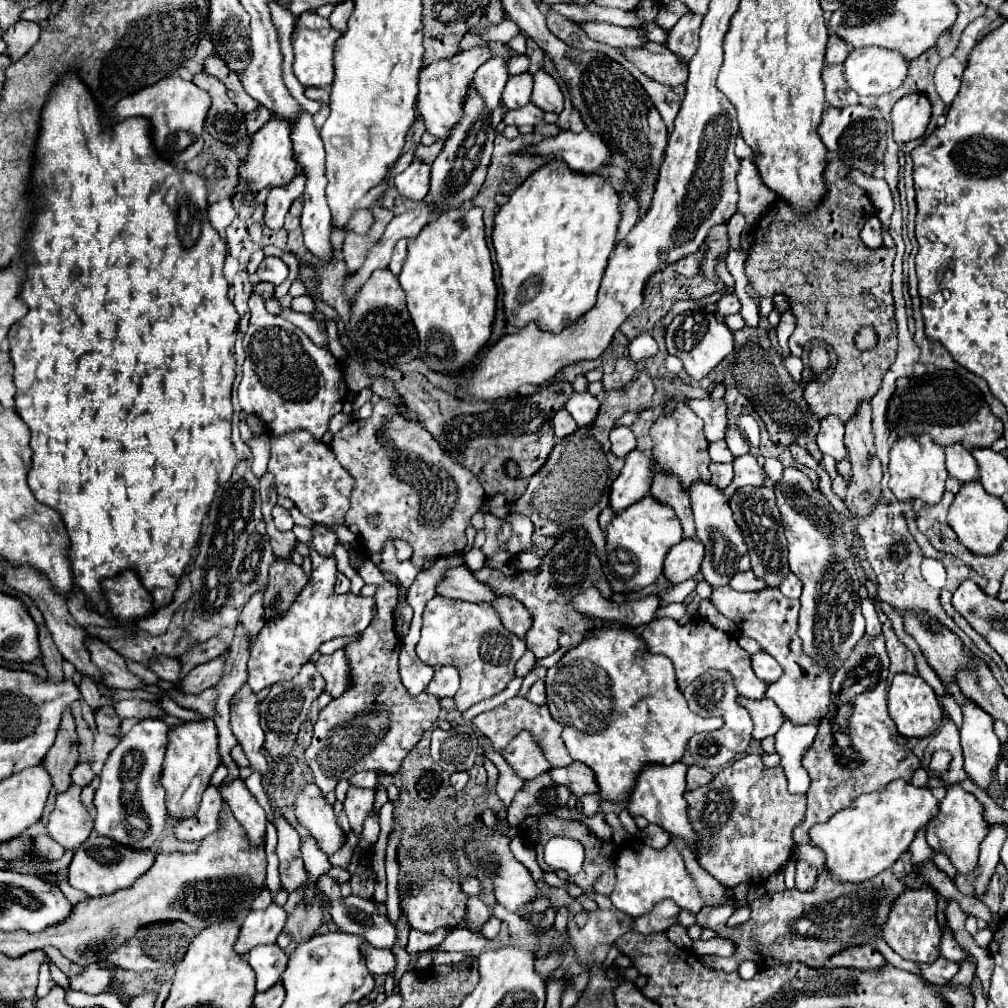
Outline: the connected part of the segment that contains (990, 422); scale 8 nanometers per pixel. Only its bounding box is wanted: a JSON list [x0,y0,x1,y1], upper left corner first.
[888,370,1004,450]

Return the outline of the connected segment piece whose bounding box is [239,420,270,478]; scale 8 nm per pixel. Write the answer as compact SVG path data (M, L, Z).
M244 420L239 424L239 431L242 440L246 440L246 444L250 446L252 456L254 456L252 472L254 472L256 478L262 478L266 474L266 464L268 464L268 458L270 458L270 438L266 434L252 436L252 432L250 432L250 428Z

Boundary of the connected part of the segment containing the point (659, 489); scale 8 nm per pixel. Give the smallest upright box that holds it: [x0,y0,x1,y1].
[650,470,696,538]

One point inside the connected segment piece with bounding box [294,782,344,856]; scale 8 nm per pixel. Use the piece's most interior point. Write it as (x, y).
(313, 812)

